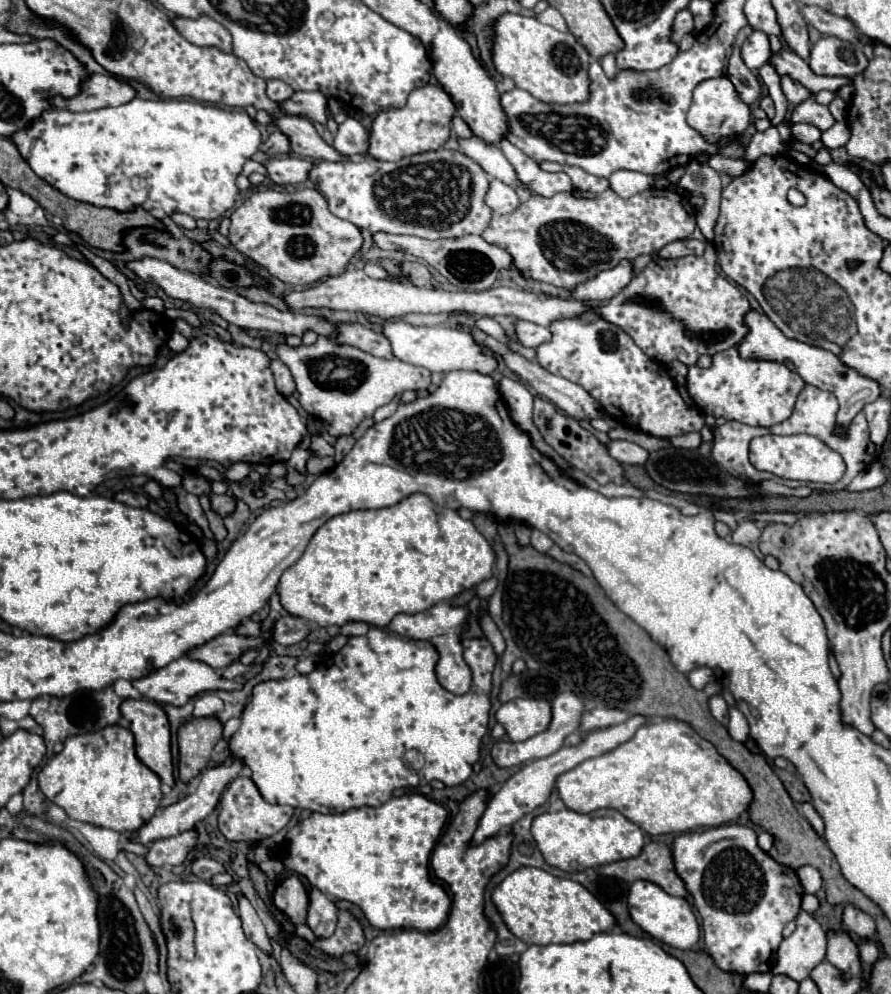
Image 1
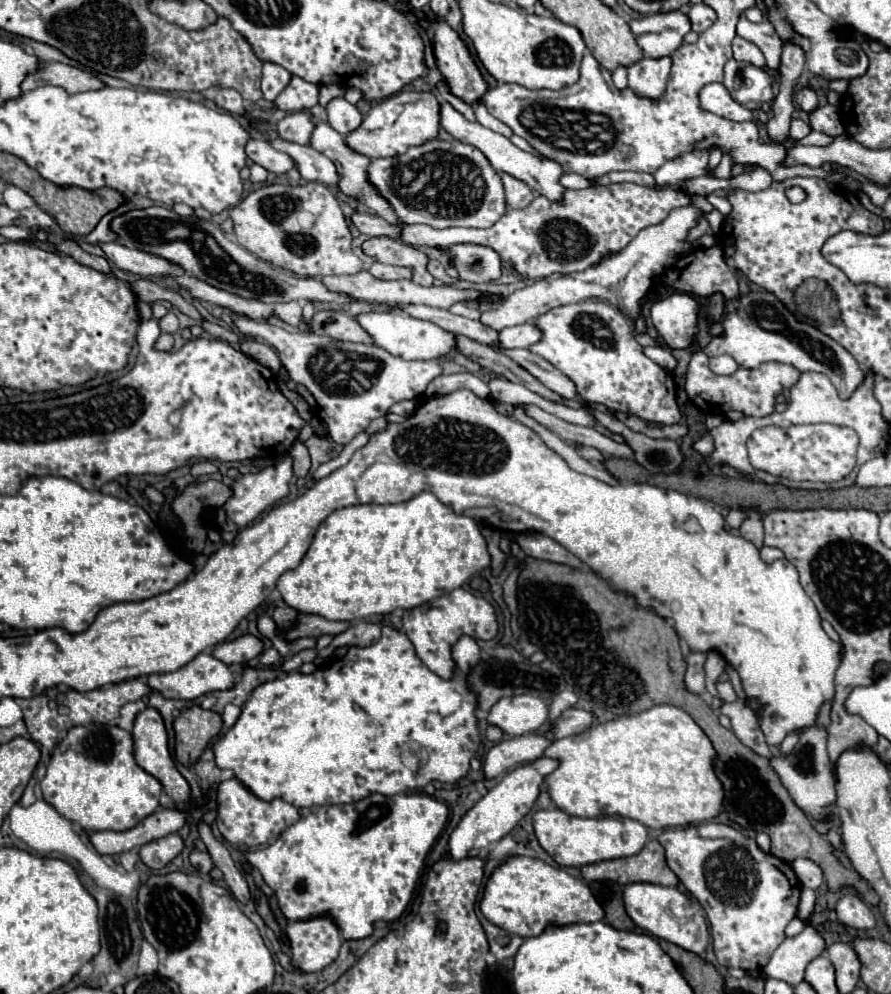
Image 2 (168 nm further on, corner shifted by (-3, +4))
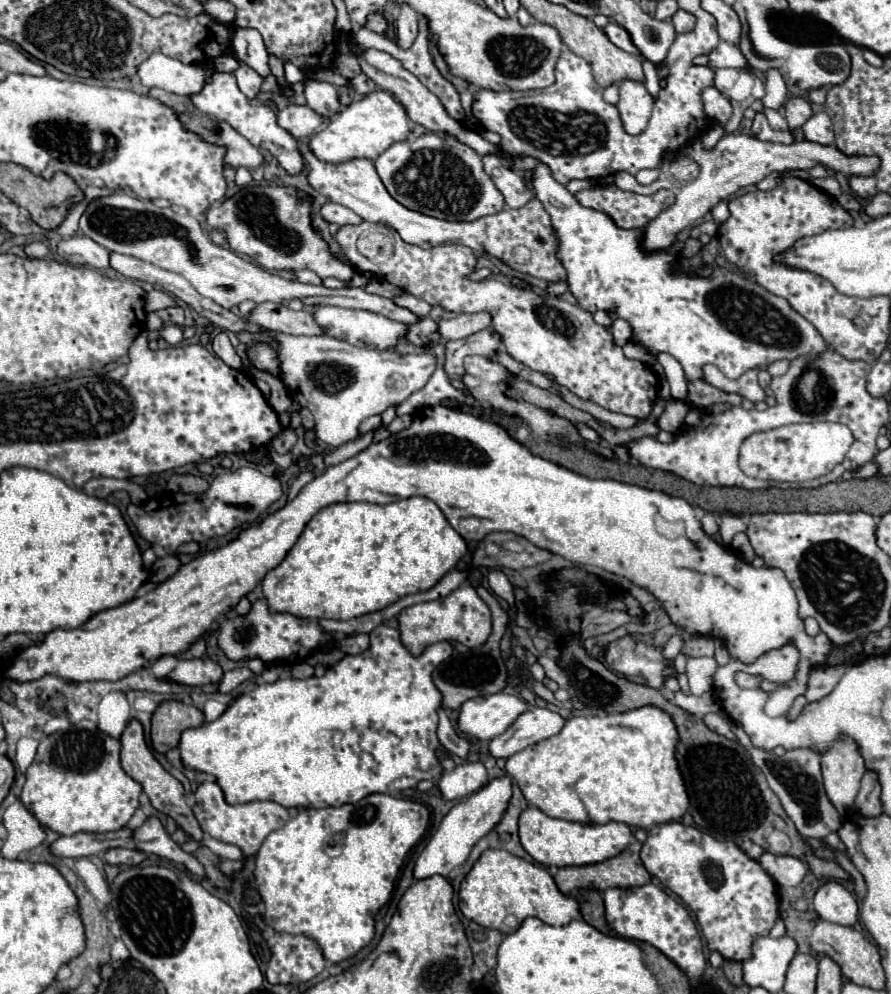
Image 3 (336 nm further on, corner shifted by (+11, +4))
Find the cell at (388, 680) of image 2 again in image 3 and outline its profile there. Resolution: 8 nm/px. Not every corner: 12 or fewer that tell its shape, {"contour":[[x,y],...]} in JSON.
{"contour":[[380,625],[180,733],[226,803],[340,807],[436,779],[432,669]]}

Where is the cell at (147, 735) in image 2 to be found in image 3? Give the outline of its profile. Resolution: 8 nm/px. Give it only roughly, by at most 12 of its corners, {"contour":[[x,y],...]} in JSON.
{"contour":[[136,719],[126,727],[122,767],[152,807],[200,841],[184,787],[154,759]]}

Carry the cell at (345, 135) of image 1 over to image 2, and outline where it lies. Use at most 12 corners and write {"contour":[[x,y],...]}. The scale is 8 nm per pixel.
{"contour":[[346,99],[326,107],[330,125],[348,135],[362,125],[360,111]]}

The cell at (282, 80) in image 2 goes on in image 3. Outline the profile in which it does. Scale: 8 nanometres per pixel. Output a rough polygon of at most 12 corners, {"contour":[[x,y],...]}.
{"contour":[[248,27],[234,29],[238,59],[270,75],[262,35]]}

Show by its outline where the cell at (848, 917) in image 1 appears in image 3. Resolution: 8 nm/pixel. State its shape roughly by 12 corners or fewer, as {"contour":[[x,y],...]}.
{"contour":[[826,881],[814,895],[818,917],[854,925],[856,899],[838,883]]}

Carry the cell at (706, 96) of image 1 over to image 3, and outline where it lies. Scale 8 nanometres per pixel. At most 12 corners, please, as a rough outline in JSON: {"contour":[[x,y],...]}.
{"contour":[[716,89],[702,93],[708,119],[726,123],[732,115],[730,101]]}

